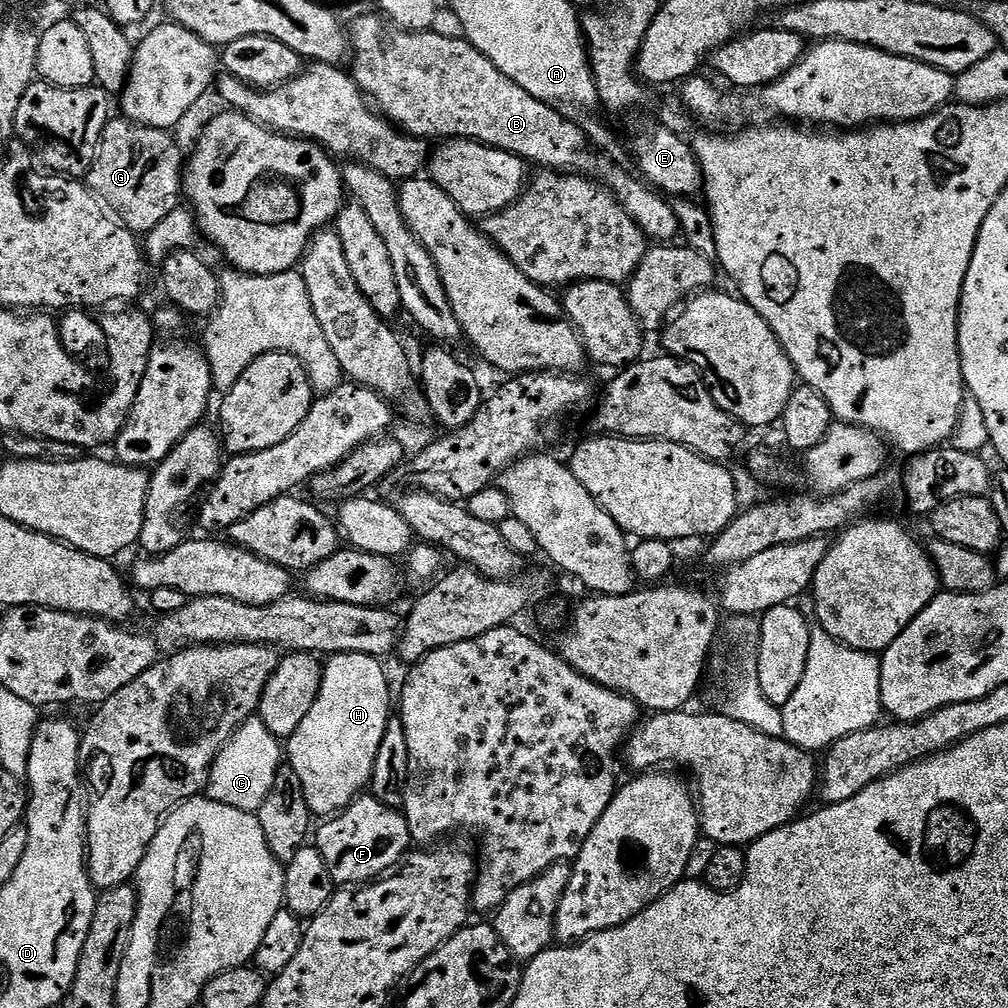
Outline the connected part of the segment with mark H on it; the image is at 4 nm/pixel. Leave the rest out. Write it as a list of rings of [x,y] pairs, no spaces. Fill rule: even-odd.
[[[338,654],[327,657],[324,677],[318,698],[310,706],[310,714],[302,718],[302,726],[286,740],[286,760],[302,781],[302,794],[313,817],[331,818],[337,812],[351,806],[352,801],[369,787],[374,758],[378,758],[378,746],[382,746],[382,734],[390,719],[388,707],[393,707],[394,692],[388,689],[388,676],[379,659],[366,654]]]

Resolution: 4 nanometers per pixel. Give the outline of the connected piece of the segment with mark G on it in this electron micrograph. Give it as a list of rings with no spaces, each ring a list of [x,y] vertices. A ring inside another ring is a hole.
[[[109,119],[102,130],[86,184],[125,228],[137,234],[149,234],[162,218],[181,207],[186,152],[176,145],[171,131],[119,119]]]

